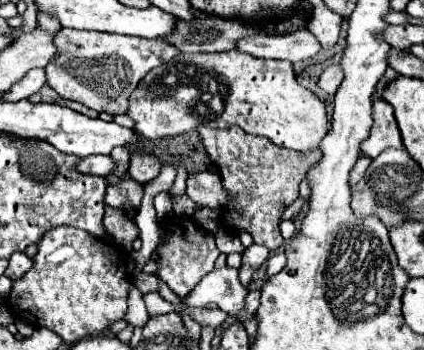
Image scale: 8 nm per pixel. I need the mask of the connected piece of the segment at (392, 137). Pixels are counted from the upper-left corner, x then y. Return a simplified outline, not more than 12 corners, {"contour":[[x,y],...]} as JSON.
{"contour":[[374,101],[374,125],[362,143],[370,159],[384,149],[404,149],[394,109]]}

